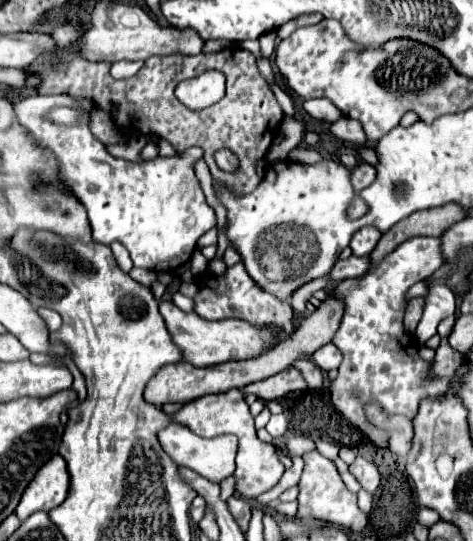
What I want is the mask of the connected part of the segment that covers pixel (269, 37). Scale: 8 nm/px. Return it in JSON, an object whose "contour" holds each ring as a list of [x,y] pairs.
{"contour":[[[270,31],[270,33],[264,33],[262,37],[260,37],[260,53],[262,53],[262,57],[268,57],[270,59],[270,55],[274,53],[274,47],[276,47],[276,33],[274,31]]]}

